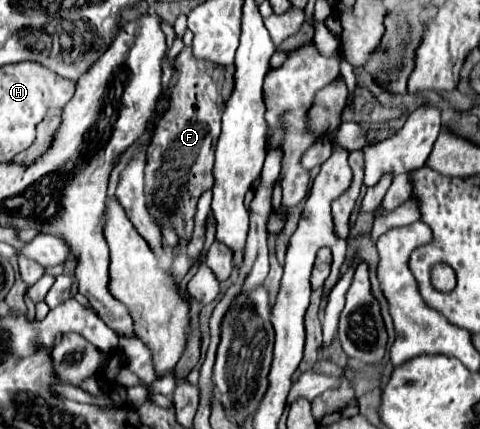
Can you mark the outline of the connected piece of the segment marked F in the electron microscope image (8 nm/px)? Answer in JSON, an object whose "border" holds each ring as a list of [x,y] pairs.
{"border":[[[183,48],[175,58],[179,84],[175,86],[169,110],[157,122],[151,144],[147,148],[145,196],[151,216],[161,226],[177,228],[181,248],[193,234],[193,218],[197,202],[205,190],[213,188],[213,150],[221,134],[221,110],[233,92],[233,66],[213,66],[191,56],[191,48]]]}

